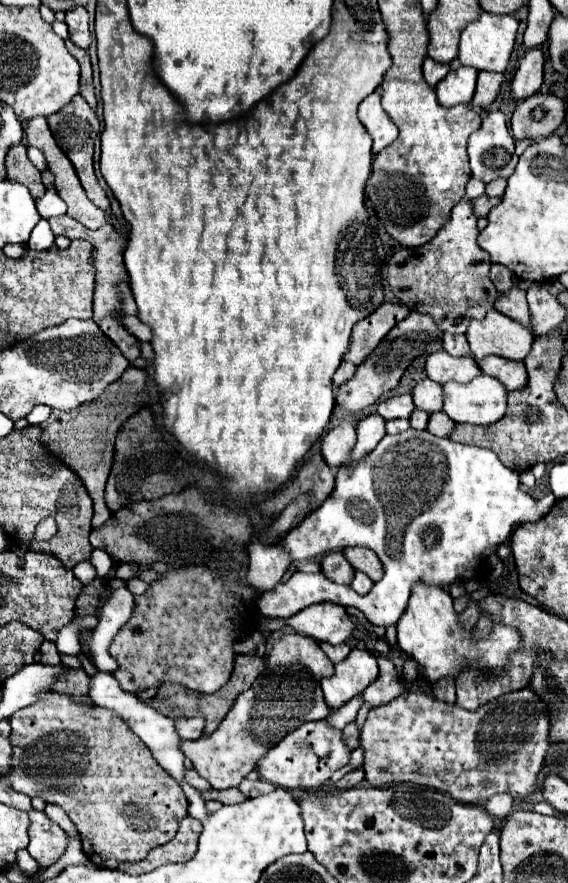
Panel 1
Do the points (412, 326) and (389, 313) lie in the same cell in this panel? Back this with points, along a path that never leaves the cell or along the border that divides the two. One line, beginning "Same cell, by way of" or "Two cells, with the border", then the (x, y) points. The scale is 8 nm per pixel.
Two cells, with the border (357, 367), (363, 364), (376, 348), (379, 348), (388, 332), (395, 328), (396, 324), (399, 324), (404, 318), (407, 318), (411, 311)

